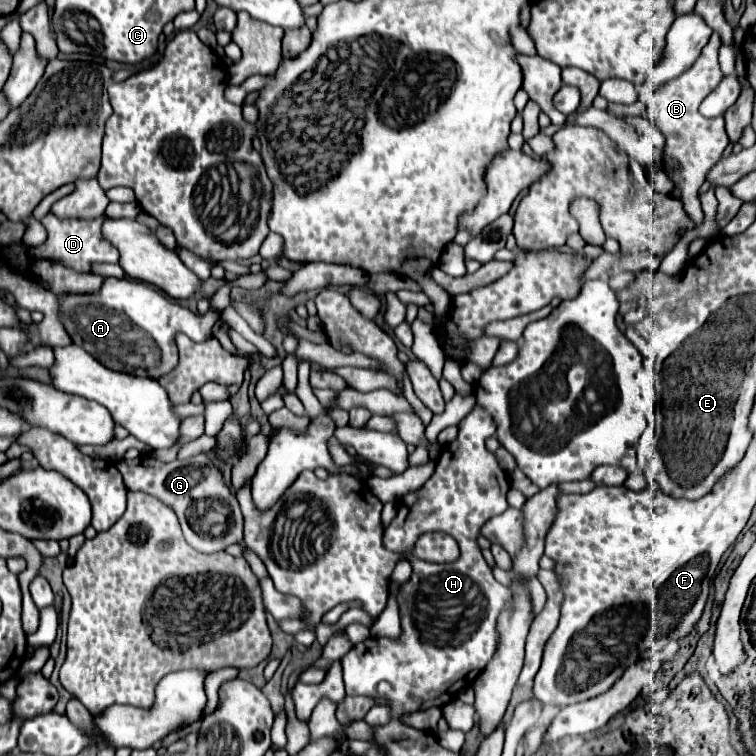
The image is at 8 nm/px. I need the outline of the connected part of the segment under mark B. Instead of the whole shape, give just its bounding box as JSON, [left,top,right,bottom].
[640,32,730,228]

